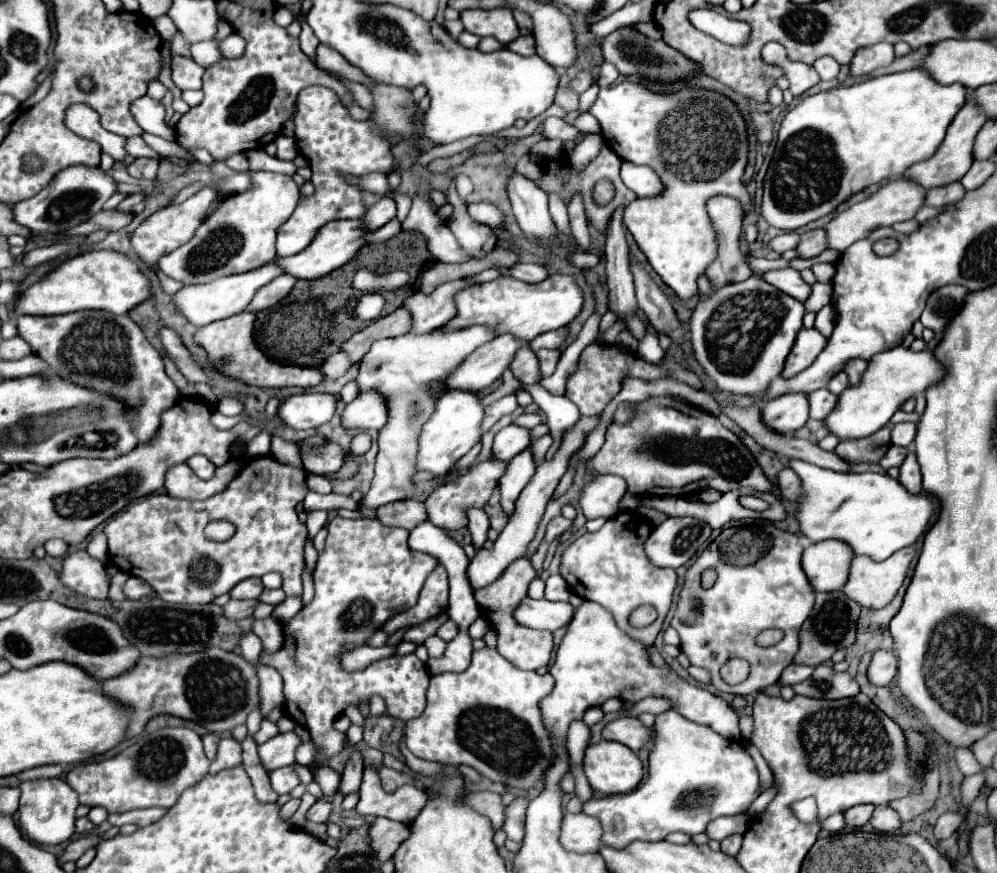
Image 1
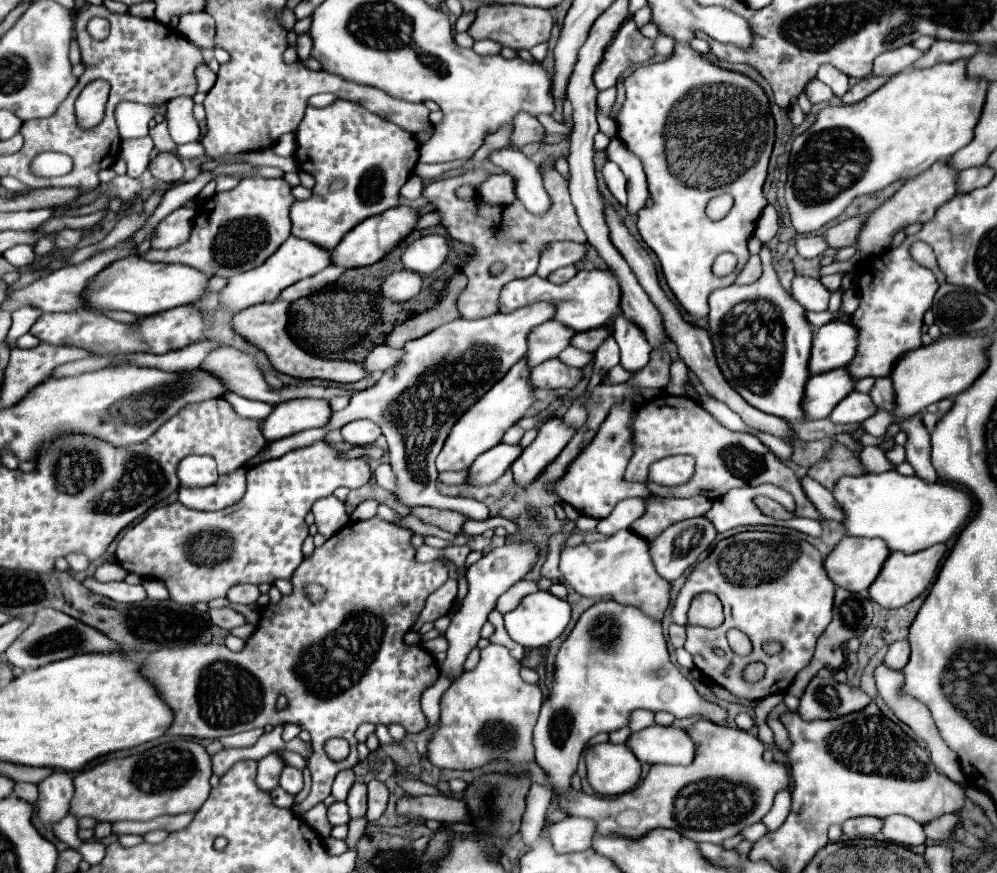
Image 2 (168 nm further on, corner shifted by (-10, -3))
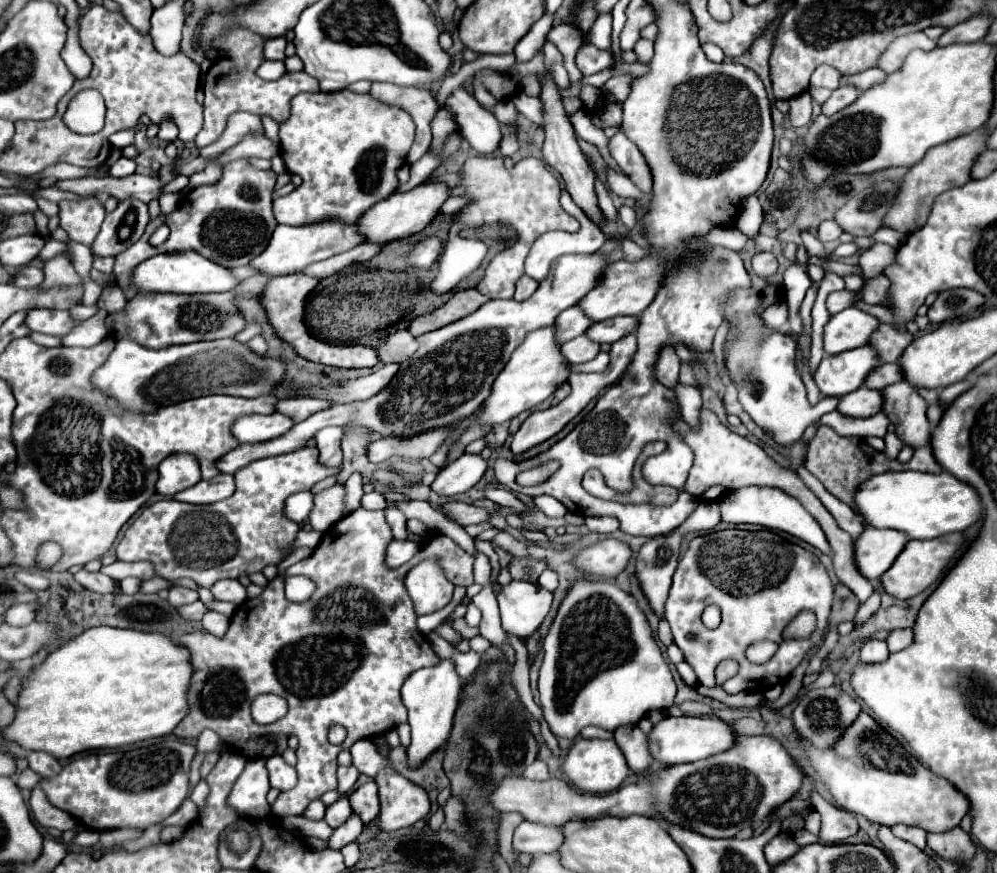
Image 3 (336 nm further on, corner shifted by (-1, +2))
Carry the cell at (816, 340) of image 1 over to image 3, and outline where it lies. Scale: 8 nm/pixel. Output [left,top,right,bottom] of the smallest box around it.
[824,307,878,355]

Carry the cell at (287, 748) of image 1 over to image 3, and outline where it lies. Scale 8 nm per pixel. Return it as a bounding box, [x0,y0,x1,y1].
[228,757,270,819]

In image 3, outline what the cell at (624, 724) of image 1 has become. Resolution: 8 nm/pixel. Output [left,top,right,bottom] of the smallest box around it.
[648,717,734,765]

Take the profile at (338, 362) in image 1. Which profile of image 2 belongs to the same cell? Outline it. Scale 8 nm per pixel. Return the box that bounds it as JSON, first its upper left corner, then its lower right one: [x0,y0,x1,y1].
[365,344,403,372]

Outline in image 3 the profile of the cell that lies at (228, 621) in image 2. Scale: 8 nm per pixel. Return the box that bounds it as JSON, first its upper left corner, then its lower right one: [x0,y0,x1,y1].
[178,601,208,621]

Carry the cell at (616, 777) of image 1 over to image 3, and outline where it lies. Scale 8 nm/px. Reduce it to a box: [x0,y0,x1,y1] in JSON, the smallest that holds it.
[564,739,630,793]

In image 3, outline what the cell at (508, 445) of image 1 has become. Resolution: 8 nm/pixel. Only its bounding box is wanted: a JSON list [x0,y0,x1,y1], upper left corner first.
[430,453,488,497]

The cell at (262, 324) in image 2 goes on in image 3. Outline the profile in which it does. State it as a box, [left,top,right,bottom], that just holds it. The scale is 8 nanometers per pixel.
[260,273,378,369]

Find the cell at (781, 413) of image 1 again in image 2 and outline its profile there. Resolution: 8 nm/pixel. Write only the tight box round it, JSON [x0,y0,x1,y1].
[803,366,855,418]

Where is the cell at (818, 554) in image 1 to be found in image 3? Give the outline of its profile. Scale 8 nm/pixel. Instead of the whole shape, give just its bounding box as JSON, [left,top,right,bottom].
[854,527,906,581]

